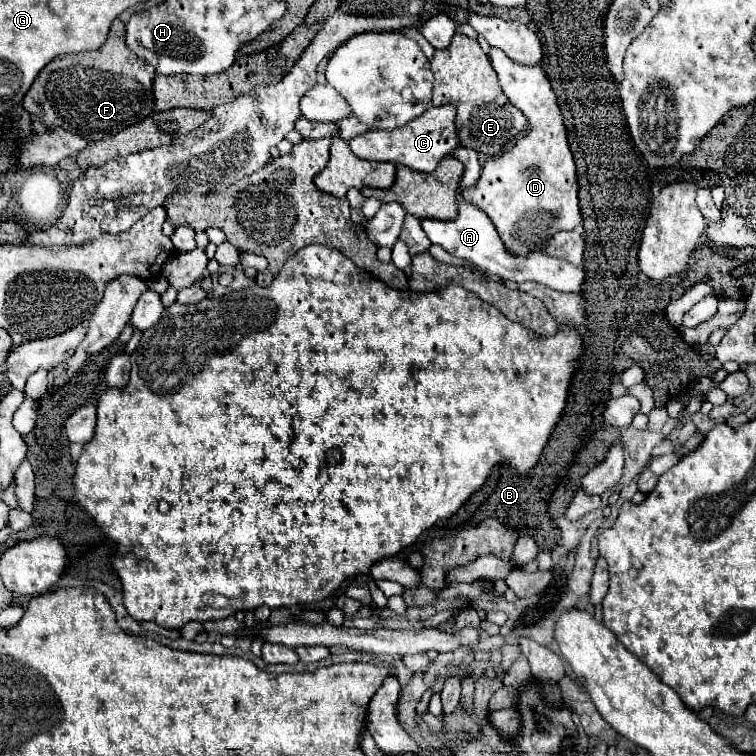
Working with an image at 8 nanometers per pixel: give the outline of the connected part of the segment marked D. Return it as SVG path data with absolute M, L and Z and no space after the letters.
M489 51L489 59L499 73L505 95L525 113L529 125L525 137L519 139L511 151L485 161L477 185L465 189L463 197L491 217L499 237L511 253L527 255L529 251L545 249L553 233L573 231L581 225L577 167L567 141L563 115L545 71L541 67L519 65L503 51Z

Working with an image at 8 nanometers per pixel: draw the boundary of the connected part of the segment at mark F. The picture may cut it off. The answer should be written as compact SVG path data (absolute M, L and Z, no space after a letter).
M115 19L101 49L77 55L59 55L47 63L27 91L23 107L31 115L41 117L47 129L61 127L85 137L87 141L99 141L155 113L153 77L155 69L127 49L125 23Z

